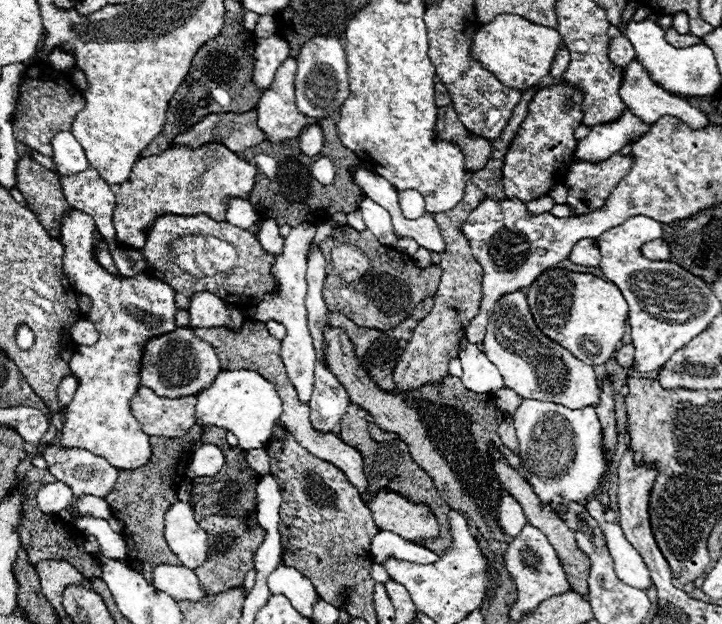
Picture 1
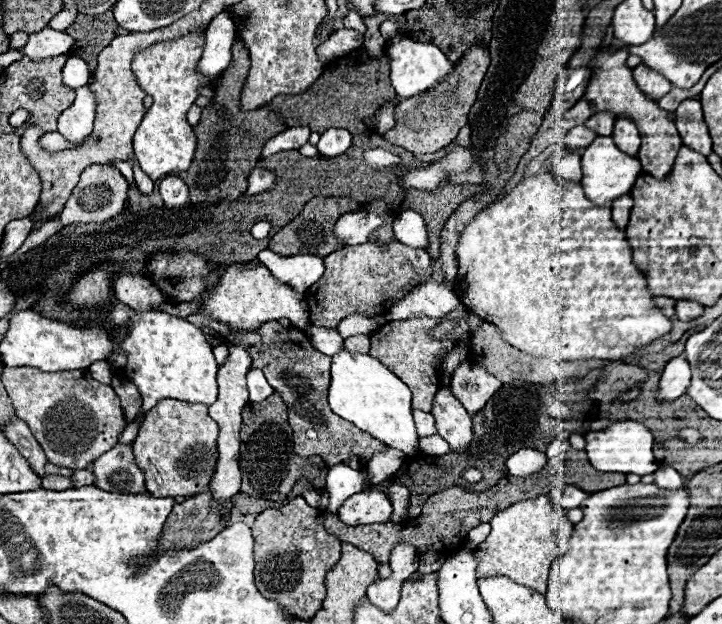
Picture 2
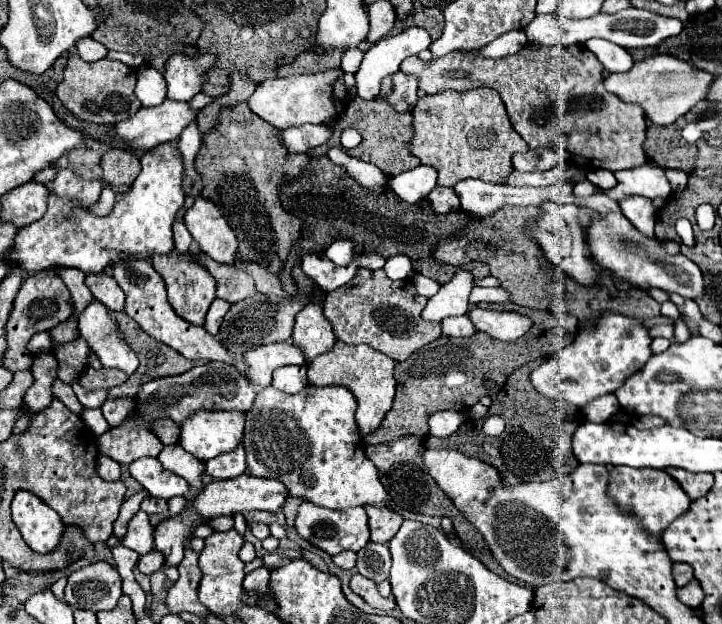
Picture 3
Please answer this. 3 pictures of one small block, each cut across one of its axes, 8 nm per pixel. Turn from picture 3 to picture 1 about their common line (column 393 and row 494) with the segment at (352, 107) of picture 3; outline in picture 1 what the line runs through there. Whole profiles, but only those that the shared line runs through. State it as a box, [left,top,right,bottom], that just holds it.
[106,426,202,584]

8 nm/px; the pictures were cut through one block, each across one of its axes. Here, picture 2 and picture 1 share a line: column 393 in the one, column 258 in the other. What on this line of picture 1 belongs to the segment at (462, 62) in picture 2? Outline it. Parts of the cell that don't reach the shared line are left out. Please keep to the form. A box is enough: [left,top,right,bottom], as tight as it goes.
[174,110,266,154]

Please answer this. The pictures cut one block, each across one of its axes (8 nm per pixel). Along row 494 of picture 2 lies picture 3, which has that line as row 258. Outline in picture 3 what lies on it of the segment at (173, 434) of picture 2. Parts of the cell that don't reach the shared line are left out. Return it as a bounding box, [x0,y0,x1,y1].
[152,250,216,326]

